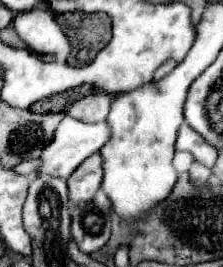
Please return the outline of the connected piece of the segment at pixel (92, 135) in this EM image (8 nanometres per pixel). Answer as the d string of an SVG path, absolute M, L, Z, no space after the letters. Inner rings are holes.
M65 116L63 122L59 124L59 128L55 130L55 136L51 140L49 146L45 146L41 160L43 166L37 174L49 174L49 176L59 176L59 178L69 178L71 172L91 154L99 152L101 146L111 138L111 128L107 122L99 122L99 124L85 124L81 120L75 120L71 116Z

